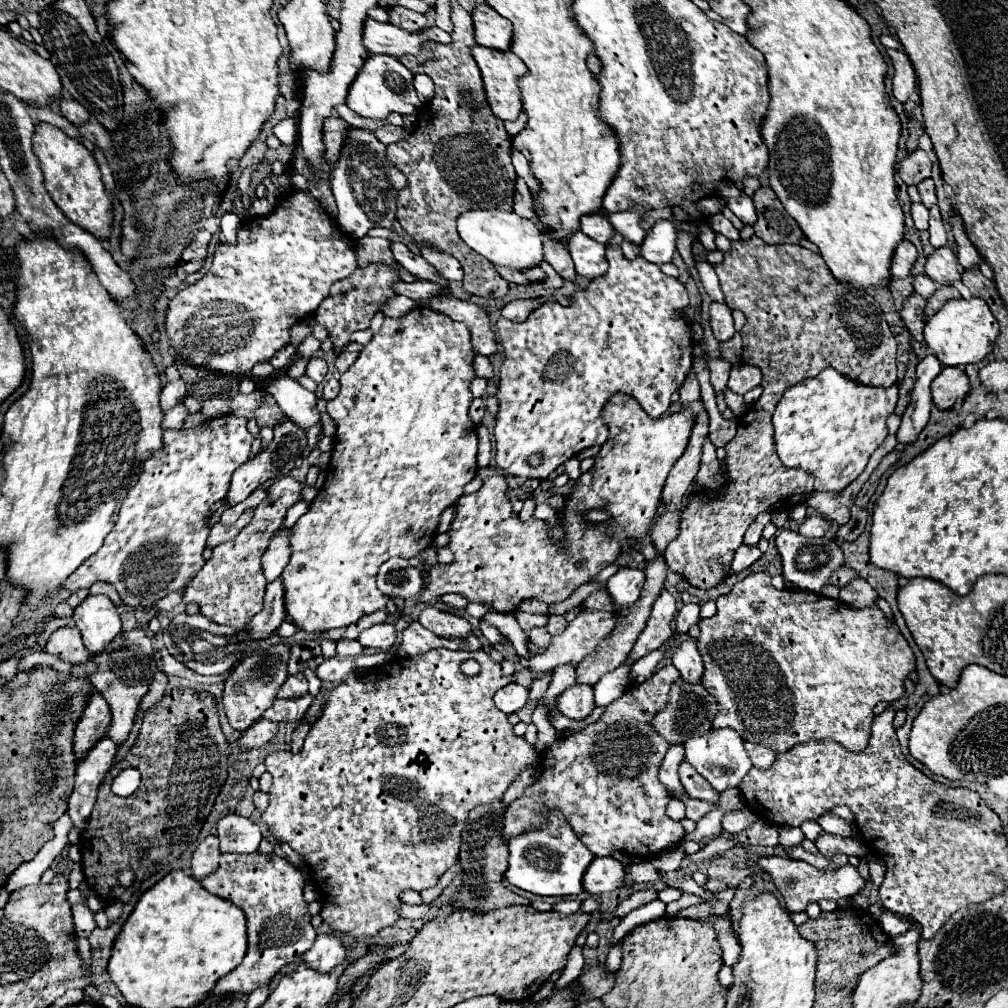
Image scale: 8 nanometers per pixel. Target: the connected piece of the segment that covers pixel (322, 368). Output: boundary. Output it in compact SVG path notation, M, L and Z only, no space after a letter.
M312 358L310 364L308 364L308 368L306 368L306 374L308 374L314 382L322 384L324 378L326 378L326 374L328 374L328 366L326 366L326 362L324 362L322 358Z

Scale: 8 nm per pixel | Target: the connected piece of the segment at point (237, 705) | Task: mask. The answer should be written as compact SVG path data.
M278 644L278 646L272 646L264 652L246 656L230 672L230 676L224 682L226 688L224 688L224 700L222 702L224 702L228 722L234 730L240 730L240 732L248 730L264 714L264 710L268 710L274 704L278 688L288 678L288 672L286 672L288 658L290 658L290 648L286 644Z

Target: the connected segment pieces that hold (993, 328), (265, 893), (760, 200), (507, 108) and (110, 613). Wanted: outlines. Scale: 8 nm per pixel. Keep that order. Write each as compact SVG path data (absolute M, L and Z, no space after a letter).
M982 298L950 300L950 304L944 304L932 318L926 320L924 326L926 344L944 366L966 366L982 362L986 356L992 354L998 334L1000 324Z
M262 852L244 856L222 854L218 870L204 876L200 884L210 894L240 906L248 922L248 952L238 968L234 968L226 978L218 980L212 994L252 994L256 988L266 986L282 970L282 966L298 960L314 944L316 930L310 924L312 916L302 898L306 878L286 858Z
M760 188L754 200L758 208L758 224L754 224L758 238L770 244L800 244L800 240L806 238L772 188Z
M474 46L472 56L480 66L484 90L492 112L502 120L516 120L522 112L518 78L528 72L526 64L512 52Z
M88 596L72 616L90 654L102 652L120 634L120 616L108 596Z

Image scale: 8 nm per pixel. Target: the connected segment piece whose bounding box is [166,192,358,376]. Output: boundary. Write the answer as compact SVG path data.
M294 192L286 198L280 200L280 204L276 206L274 214L268 216L268 218L250 218L242 224L242 230L238 232L238 246L224 246L224 244L218 244L216 248L216 254L214 254L214 262L212 262L212 268L208 270L208 274L198 280L196 284L192 286L186 286L184 290L180 290L176 294L174 300L170 300L170 308L166 312L166 332L168 332L168 340L170 340L170 346L178 352L180 360L184 362L190 362L194 366L204 366L204 368L214 368L214 370L220 370L220 372L230 372L230 374L236 374L236 376L244 376L244 374L250 374L254 364L258 362L268 362L280 348L284 348L288 342L290 342L290 328L294 322L298 322L300 318L304 318L306 314L312 314L320 302L324 298L328 298L330 294L330 286L350 274L354 274L354 270L358 268L356 264L356 252L350 248L350 244L344 240L344 234L340 232L340 228L336 226L336 222L332 224L332 216L324 210L324 206L308 196L306 192Z

